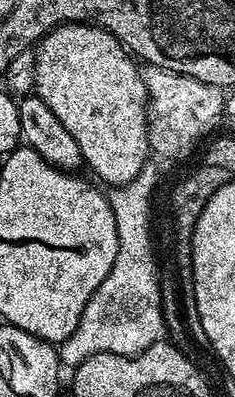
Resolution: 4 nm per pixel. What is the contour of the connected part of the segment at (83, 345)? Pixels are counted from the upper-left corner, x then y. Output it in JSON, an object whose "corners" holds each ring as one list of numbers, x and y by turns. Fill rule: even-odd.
{"corners":[[148,161,140,173,132,181,128,181,123,187,111,187,108,191,110,208,112,209,112,217,116,217,116,237,118,238,118,248,116,249,116,261,112,265,112,269,108,273,108,277,104,277,104,281,100,281,100,289,96,289,96,293,92,293,92,297,88,301,88,305,84,305,84,313,80,317,80,325,76,325,76,333,72,333,72,337,68,337,58,347,58,357,63,368,73,369,84,361,88,361,88,357,92,357,96,353,116,353,117,355,139,355,144,349,148,349,153,343,159,342,163,338,162,335,166,331,166,319,162,316,162,287,158,284,158,259,154,256,154,239,150,236,150,198,154,195,154,186,158,183,158,171,153,167,154,163]]}

